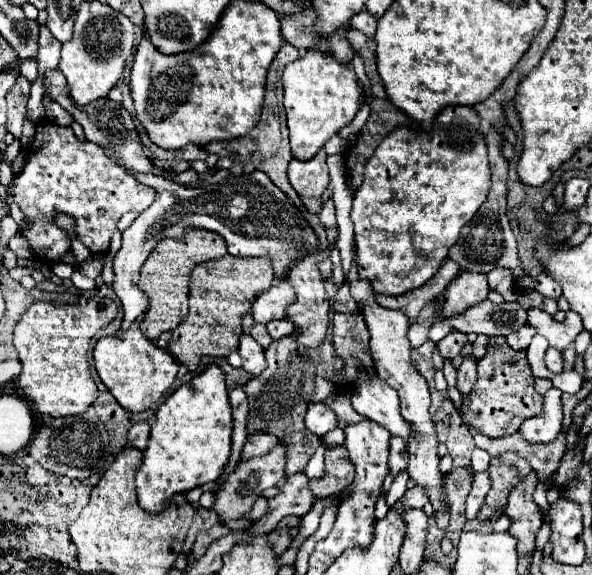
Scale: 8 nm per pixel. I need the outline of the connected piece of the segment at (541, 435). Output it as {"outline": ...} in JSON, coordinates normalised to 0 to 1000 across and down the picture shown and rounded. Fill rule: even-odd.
{"outline":[[[931,675],[927,682],[917,685],[921,692],[921,713],[917,723],[900,723],[890,727],[880,744],[877,755],[897,769],[897,772],[924,772],[934,769],[944,751],[948,751],[948,730],[951,730],[951,717],[948,717],[948,678]]]}

